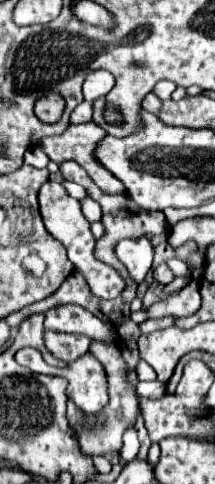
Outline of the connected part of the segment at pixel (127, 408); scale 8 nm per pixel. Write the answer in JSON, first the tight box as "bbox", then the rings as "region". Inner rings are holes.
{"bbox":[67,341,141,455],"region":[[[93,341],[91,343],[91,353],[107,367],[107,375],[109,375],[109,409],[105,409],[105,417],[101,417],[101,425],[97,425],[97,429],[91,429],[91,431],[83,431],[79,427],[79,409],[75,405],[67,405],[67,419],[69,419],[69,425],[75,429],[77,433],[77,439],[81,443],[81,451],[83,453],[89,453],[89,455],[103,455],[103,453],[119,453],[121,445],[123,445],[123,435],[129,427],[135,427],[137,423],[137,417],[141,415],[141,407],[139,407],[139,399],[137,395],[133,393],[131,389],[131,381],[129,381],[129,375],[125,369],[127,363],[123,361],[121,357],[121,347],[119,345],[103,345],[99,341]]]}

